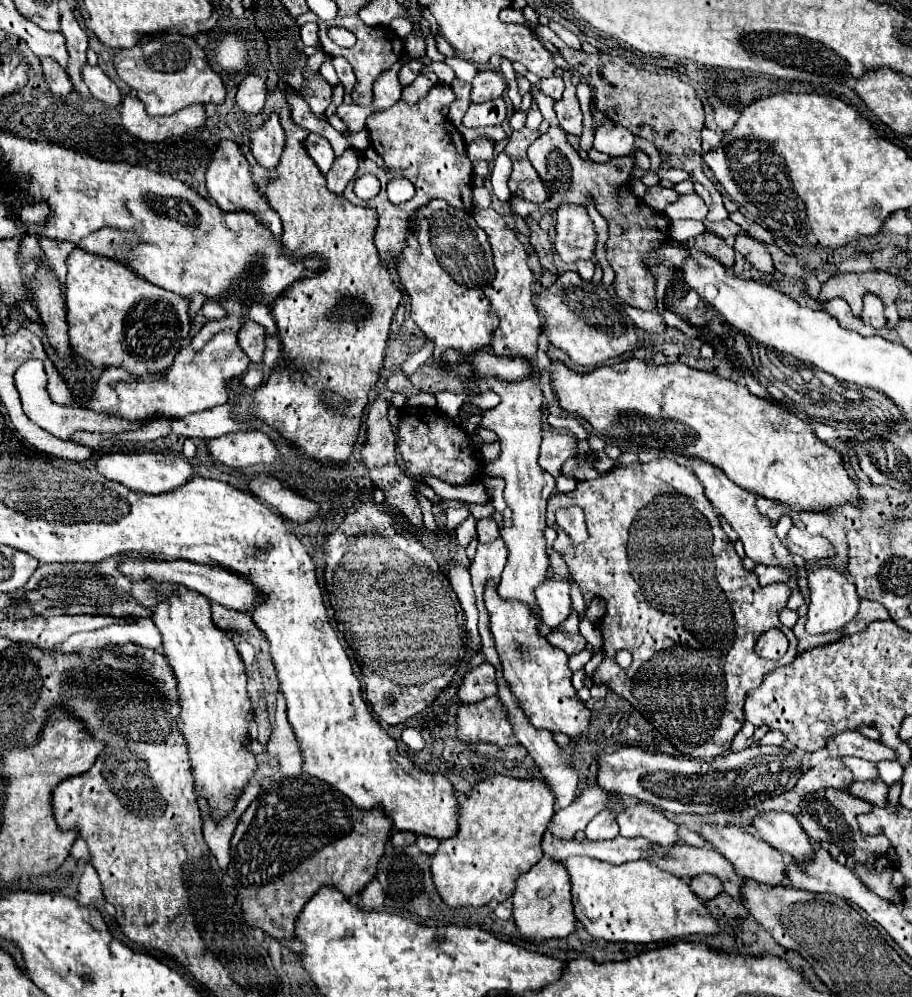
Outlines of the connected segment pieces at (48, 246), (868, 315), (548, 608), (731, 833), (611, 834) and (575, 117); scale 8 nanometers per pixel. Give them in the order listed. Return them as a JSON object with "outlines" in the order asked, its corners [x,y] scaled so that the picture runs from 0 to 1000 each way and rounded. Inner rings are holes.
{"outlines":[[[[43,238],[43,246],[48,253],[48,259],[55,263],[55,269],[57,273],[64,277],[66,281],[66,289],[68,289],[68,295],[70,295],[70,281],[72,281],[72,259],[75,255],[83,249],[75,243],[60,243],[63,241],[57,241],[50,238]]],[[[950,295],[947,297],[947,313],[945,313],[945,321],[950,325],[954,325],[956,329],[969,329],[971,327],[971,319],[969,319],[969,307],[967,301],[958,295]]],[[[601,580],[588,590],[588,606],[594,616],[594,624],[601,628],[612,628],[627,614],[625,586],[621,582]]],[[[772,826],[768,832],[768,839],[781,847],[781,851],[785,855],[789,855],[807,873],[807,877],[816,879],[816,881],[825,881],[829,885],[842,887],[842,889],[853,889],[860,887],[864,889],[864,881],[860,877],[860,859],[849,853],[844,847],[840,847],[838,843],[829,841],[825,835],[811,830],[811,828],[789,828],[789,826]]],[[[660,812],[649,824],[643,828],[643,839],[647,843],[671,843],[678,839],[678,826],[671,812]]],[[[618,72],[618,84],[621,84],[621,90],[618,90],[616,98],[610,102],[612,122],[621,132],[636,136],[638,134],[638,110],[636,110],[634,98],[632,98],[632,86],[627,84],[625,72]]]]}

